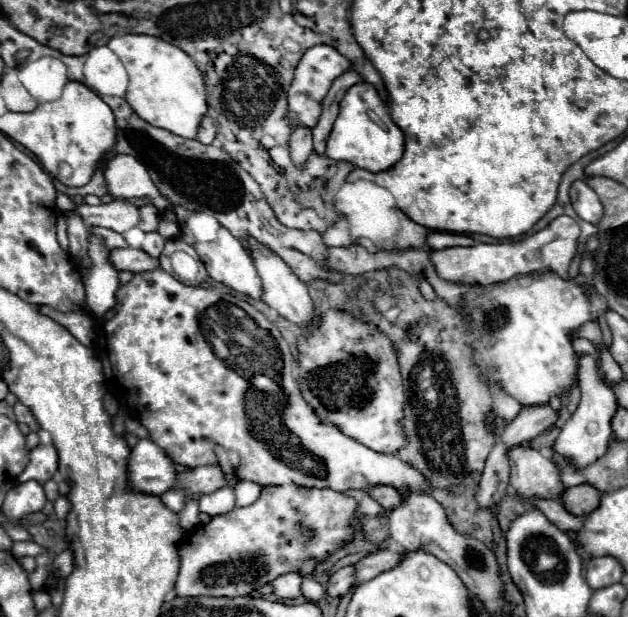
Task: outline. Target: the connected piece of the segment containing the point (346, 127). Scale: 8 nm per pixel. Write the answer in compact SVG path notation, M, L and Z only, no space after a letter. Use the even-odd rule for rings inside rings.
M358 82L356 86L352 86L340 102L340 114L330 132L326 156L338 162L350 162L356 168L364 168L368 172L384 172L390 170L402 158L402 154L404 134L392 122L378 92L366 82Z

